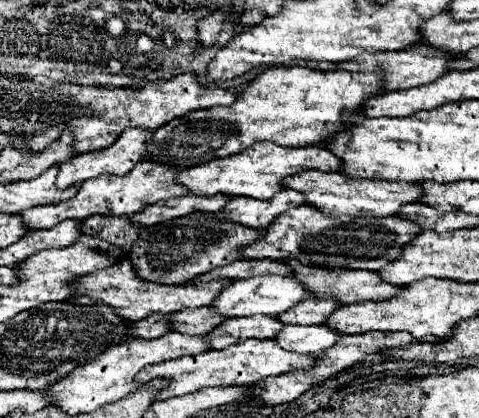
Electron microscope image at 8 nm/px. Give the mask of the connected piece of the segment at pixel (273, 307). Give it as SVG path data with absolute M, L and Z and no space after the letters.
M261 275L261 277L235 281L235 285L231 285L231 289L223 291L223 297L219 297L219 301L215 301L213 307L217 307L221 313L225 313L225 317L249 317L249 315L259 315L259 313L277 317L307 297L311 297L311 291L295 277Z

